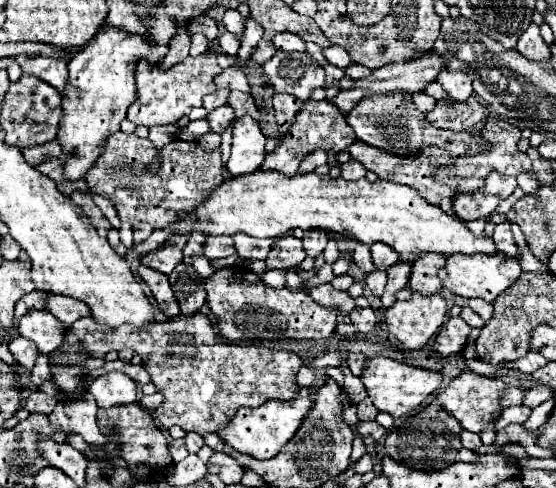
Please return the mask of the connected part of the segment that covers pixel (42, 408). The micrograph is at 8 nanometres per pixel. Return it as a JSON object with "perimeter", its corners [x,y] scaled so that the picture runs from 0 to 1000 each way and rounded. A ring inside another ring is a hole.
{"perimeter":[[[58,801],[54,814],[43,822],[43,834],[54,842],[54,846],[94,846],[94,838],[101,834],[104,818],[94,814],[94,809],[83,809],[76,801]]]}

